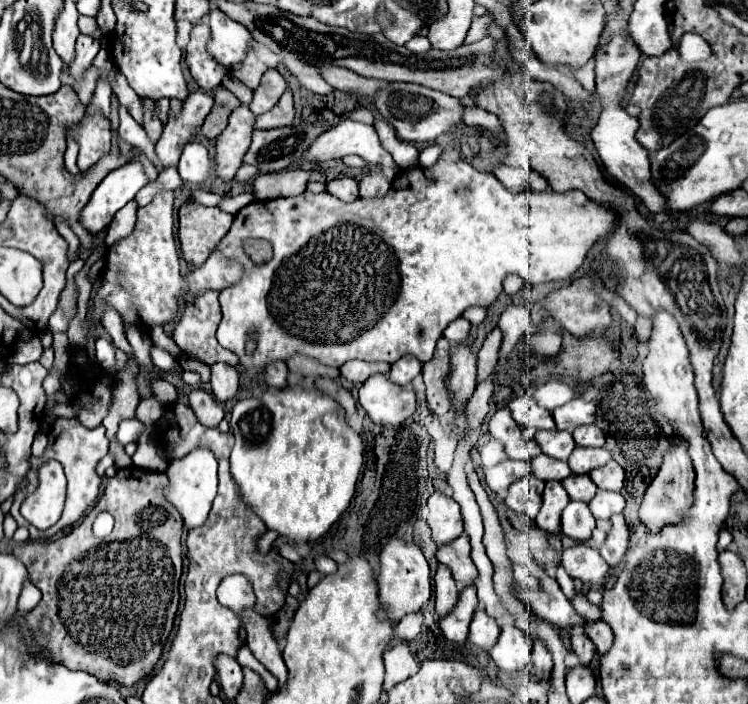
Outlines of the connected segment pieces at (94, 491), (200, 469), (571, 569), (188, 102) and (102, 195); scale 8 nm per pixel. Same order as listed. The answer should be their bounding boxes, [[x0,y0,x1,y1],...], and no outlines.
[[11,417,109,541],[165,447,217,529],[561,543,609,583],[155,91,213,167],[79,161,147,235]]

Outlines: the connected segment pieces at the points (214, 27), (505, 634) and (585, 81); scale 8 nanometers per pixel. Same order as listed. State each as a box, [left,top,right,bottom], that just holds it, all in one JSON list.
[[207,9,253,67],[491,625,533,671],[573,61,595,93]]

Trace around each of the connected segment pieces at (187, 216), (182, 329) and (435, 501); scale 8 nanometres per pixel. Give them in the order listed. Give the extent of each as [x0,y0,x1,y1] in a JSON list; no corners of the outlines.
[[179,199,233,267],[173,291,239,365],[427,493,463,545]]

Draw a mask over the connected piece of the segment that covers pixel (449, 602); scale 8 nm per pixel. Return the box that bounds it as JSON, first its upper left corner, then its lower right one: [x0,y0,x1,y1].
[433,565,459,617]

